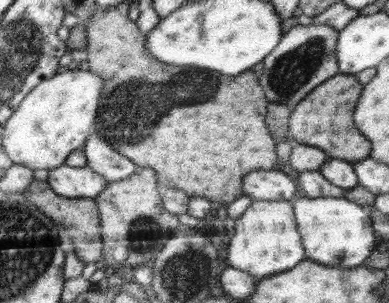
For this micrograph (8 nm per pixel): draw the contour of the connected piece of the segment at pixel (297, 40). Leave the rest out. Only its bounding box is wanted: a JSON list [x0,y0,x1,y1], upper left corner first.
[259,25,339,109]

